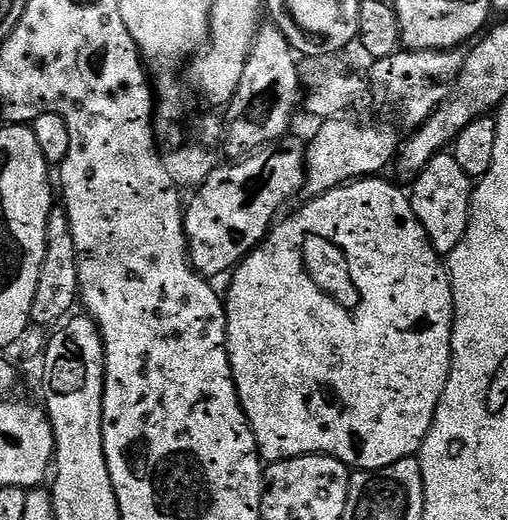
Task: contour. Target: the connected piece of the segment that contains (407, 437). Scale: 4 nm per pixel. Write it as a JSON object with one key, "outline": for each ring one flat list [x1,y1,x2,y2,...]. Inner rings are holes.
{"outline":[[383,176,360,178,357,182,348,182,345,186,338,186,329,192,312,197,310,199,311,203,309,203,308,206,301,207,292,218,285,219,286,217,284,217,282,221,268,233,267,237,235,267,233,273,230,275,229,281,231,281,231,287,228,288,227,294,225,290,225,305,227,307,227,355,229,356,229,364,233,372,233,380,237,388,239,403,245,412,247,422,251,425,251,431,255,437,257,448,259,449,260,459,262,459,264,463,284,462,287,458,300,458,306,454,327,454,331,458,336,458,338,462,345,463,345,465,355,472,361,470,380,470,389,464,397,464,397,460,416,457,419,449,423,447,423,441,429,432,429,428,433,424,433,416,437,412,437,404,445,392,445,384,451,375,451,329,455,323,455,297,451,291,451,277,447,275,447,267,444,259,433,248,433,244,429,240,429,236,425,232,421,220,417,220,417,216,411,207,410,197,408,197,404,191,402,194,393,183,386,182,385,179,386,177]]}

